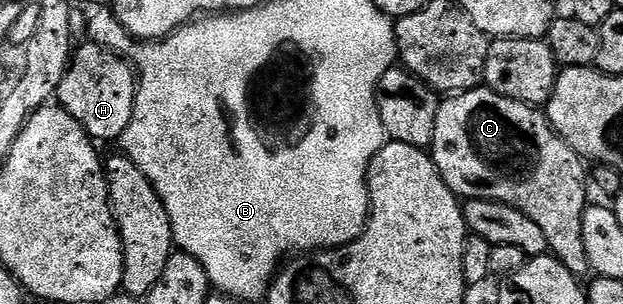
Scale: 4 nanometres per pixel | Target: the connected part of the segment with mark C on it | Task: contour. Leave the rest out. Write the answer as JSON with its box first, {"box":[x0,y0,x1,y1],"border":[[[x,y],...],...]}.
{"box":[430,85,589,277],"border":[[[481,85],[472,91],[461,91],[455,97],[439,104],[436,120],[432,122],[432,146],[430,154],[440,170],[442,181],[461,200],[492,199],[505,203],[530,217],[546,236],[548,249],[570,273],[577,277],[589,274],[588,258],[580,237],[580,218],[586,206],[584,200],[585,164],[576,151],[560,135],[548,126],[545,116],[540,115],[531,103],[514,101],[489,91]]]}

